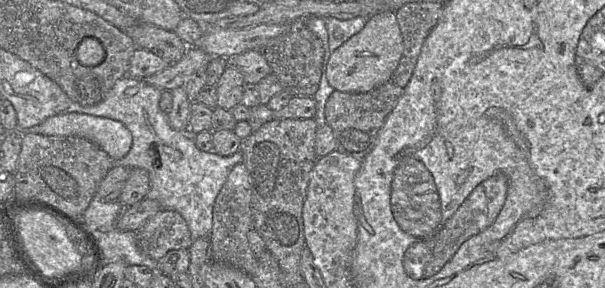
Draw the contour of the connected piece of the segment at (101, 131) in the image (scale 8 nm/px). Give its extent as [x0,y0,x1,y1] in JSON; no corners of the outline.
[25,112,132,160]

